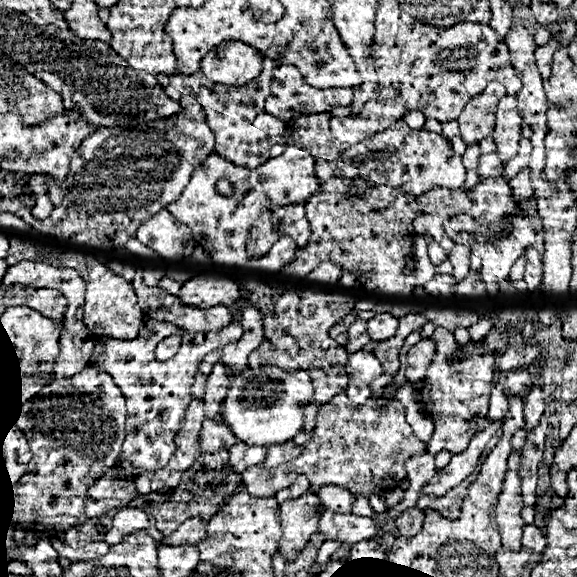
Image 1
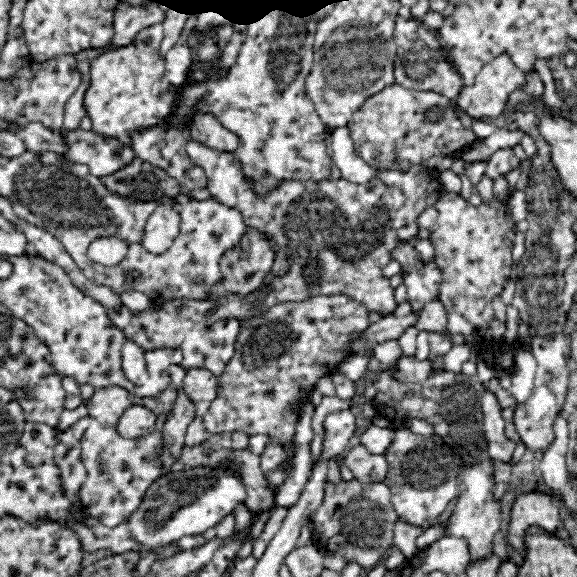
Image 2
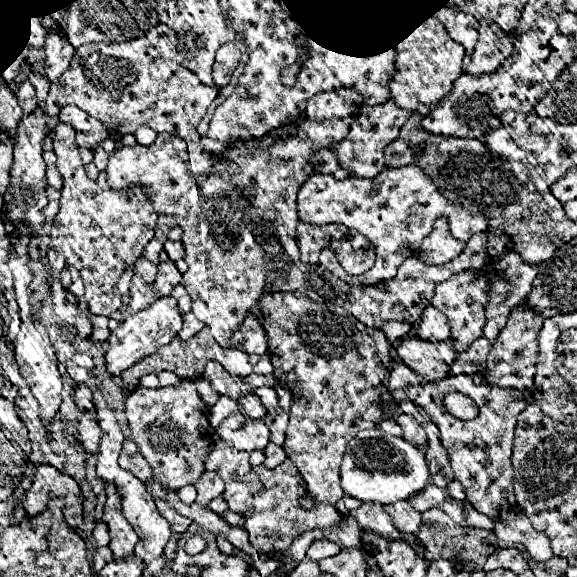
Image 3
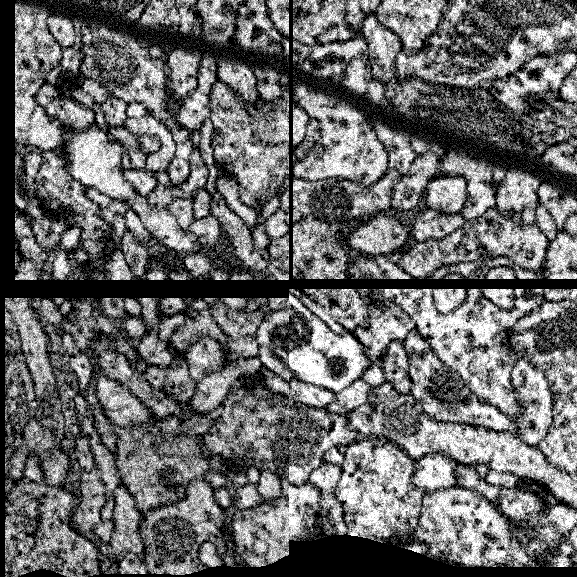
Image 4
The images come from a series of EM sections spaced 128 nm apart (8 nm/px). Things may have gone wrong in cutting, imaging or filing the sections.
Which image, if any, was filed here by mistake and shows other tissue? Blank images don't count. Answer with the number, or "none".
none

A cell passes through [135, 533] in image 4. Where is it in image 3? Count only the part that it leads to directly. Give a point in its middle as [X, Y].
[122, 538]

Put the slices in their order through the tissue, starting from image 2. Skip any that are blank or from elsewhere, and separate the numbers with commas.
2, 3, 1, 4

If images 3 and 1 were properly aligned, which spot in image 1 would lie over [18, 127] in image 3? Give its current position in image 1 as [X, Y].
[551, 107]

